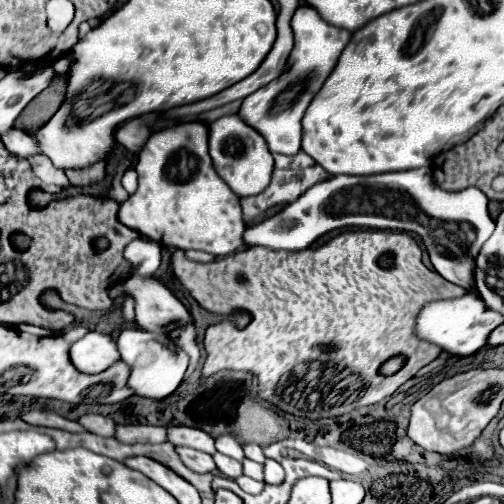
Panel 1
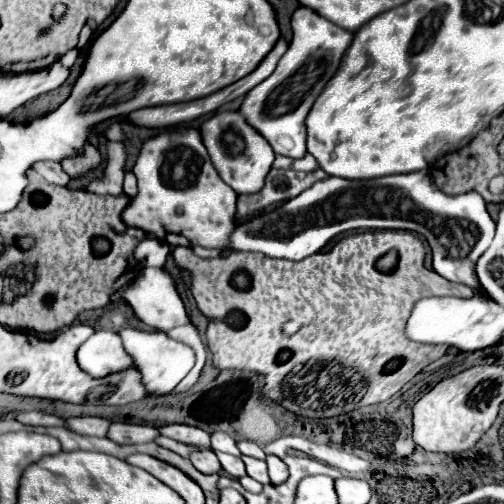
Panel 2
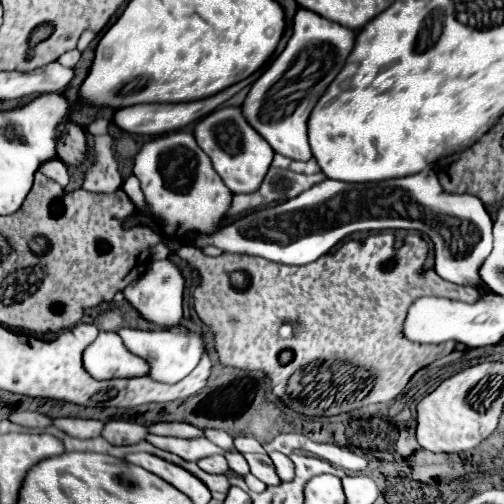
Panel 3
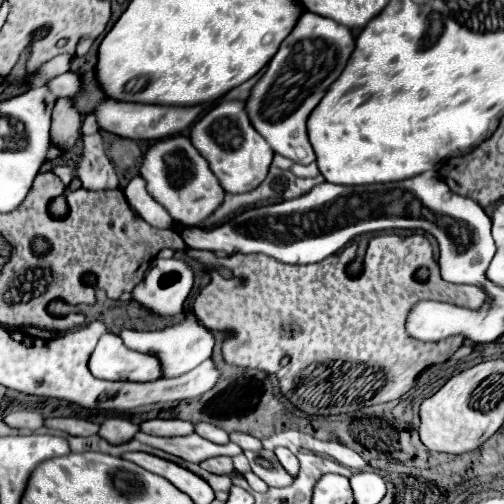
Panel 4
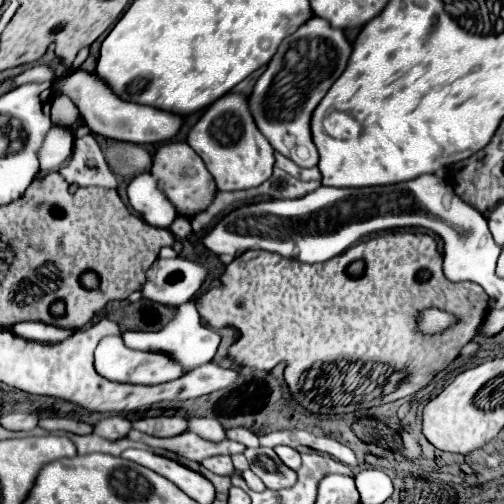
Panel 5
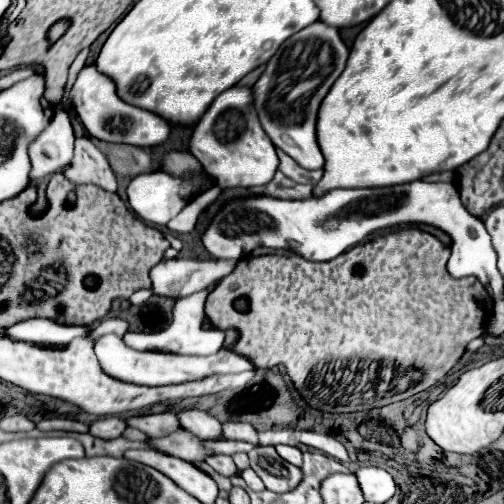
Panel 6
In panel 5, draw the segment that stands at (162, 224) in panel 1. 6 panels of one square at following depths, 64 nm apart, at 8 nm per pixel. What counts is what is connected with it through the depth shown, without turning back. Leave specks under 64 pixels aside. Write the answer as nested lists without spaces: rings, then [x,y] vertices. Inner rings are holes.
[[[172,142],[160,146],[154,154],[150,172],[162,180],[168,198],[178,206],[178,214],[196,216],[198,212],[206,210],[216,196],[216,184],[212,180],[212,174],[206,170],[200,156],[196,156],[196,152],[186,142]]]

